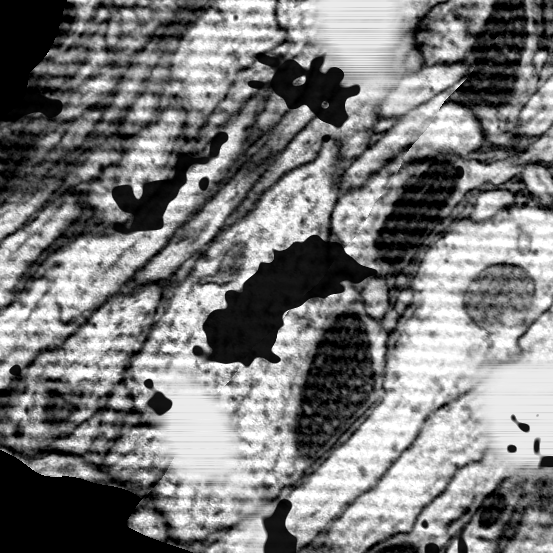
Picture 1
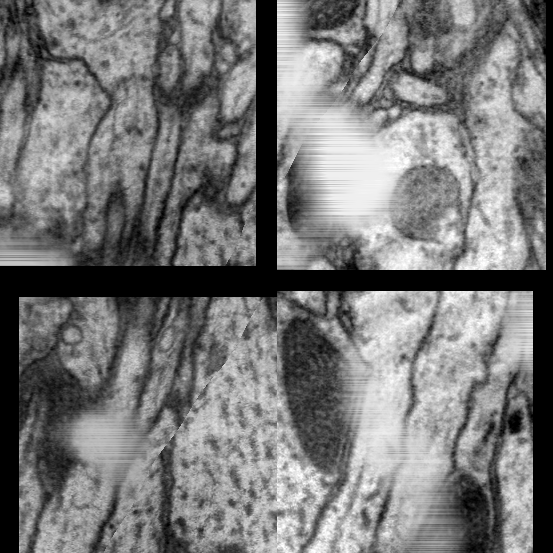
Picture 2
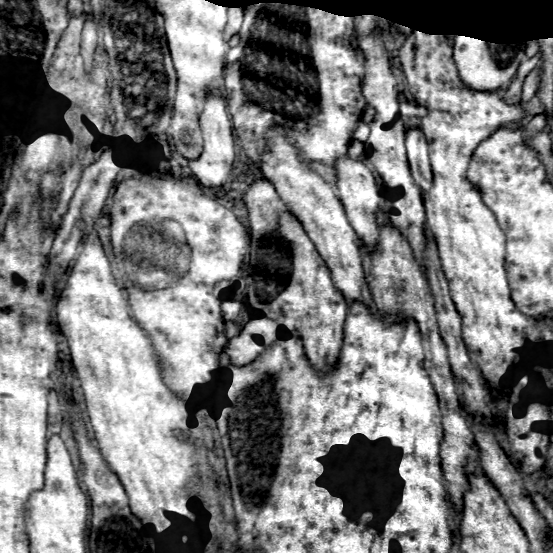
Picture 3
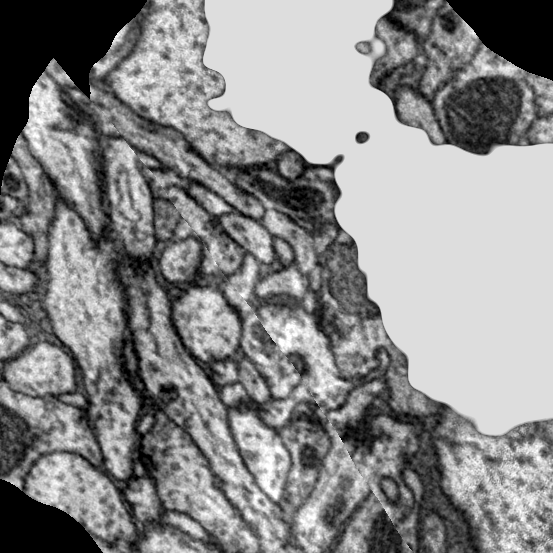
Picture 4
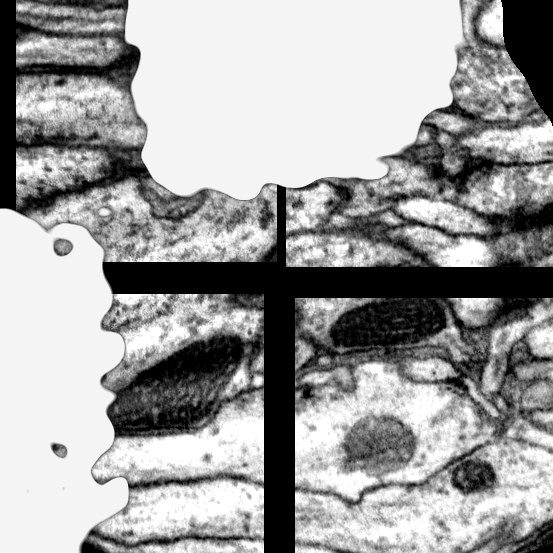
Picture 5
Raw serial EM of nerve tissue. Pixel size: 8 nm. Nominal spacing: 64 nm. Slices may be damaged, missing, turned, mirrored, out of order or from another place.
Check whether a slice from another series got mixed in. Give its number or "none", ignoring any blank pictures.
4

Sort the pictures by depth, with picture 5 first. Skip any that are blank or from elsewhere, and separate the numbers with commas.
5, 1, 2, 3

